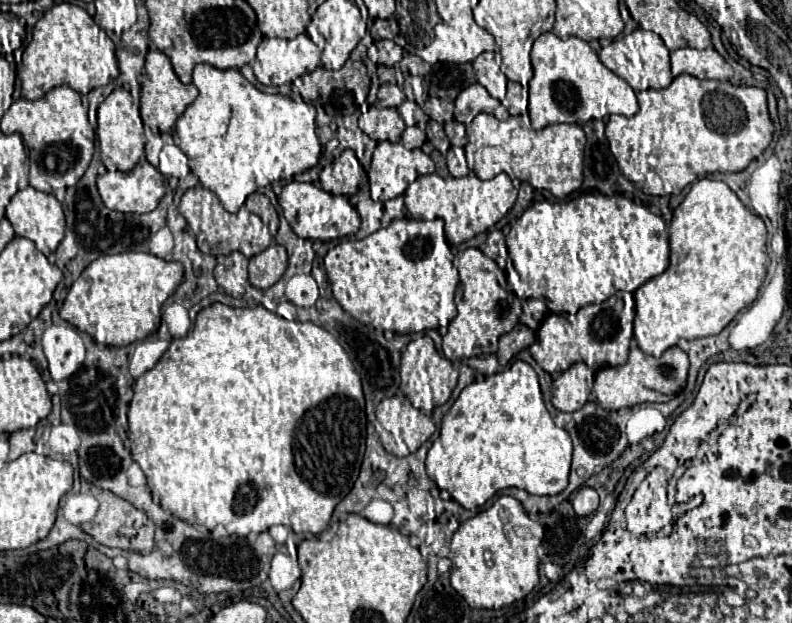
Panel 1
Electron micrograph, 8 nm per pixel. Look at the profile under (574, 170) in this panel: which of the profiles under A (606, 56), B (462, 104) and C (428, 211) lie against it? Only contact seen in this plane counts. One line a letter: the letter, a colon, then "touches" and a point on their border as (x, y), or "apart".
A: apart
B: touches (490, 114)
C: touches (492, 177)

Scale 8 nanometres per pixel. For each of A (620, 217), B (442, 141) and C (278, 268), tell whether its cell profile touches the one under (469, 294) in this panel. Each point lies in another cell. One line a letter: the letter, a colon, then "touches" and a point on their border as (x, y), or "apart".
A: touches (506, 280)
B: apart
C: apart

